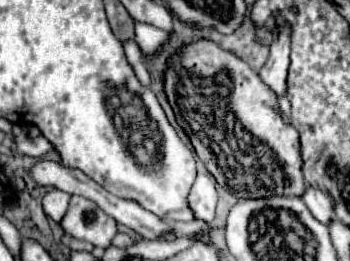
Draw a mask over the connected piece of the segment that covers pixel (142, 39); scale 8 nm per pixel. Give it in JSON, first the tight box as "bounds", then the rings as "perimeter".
{"bounds":[136,23,168,57],"perimeter":[[[136,23],[136,41],[142,49],[142,55],[150,57],[156,53],[156,49],[168,39],[168,31],[156,29],[146,23]]]}

